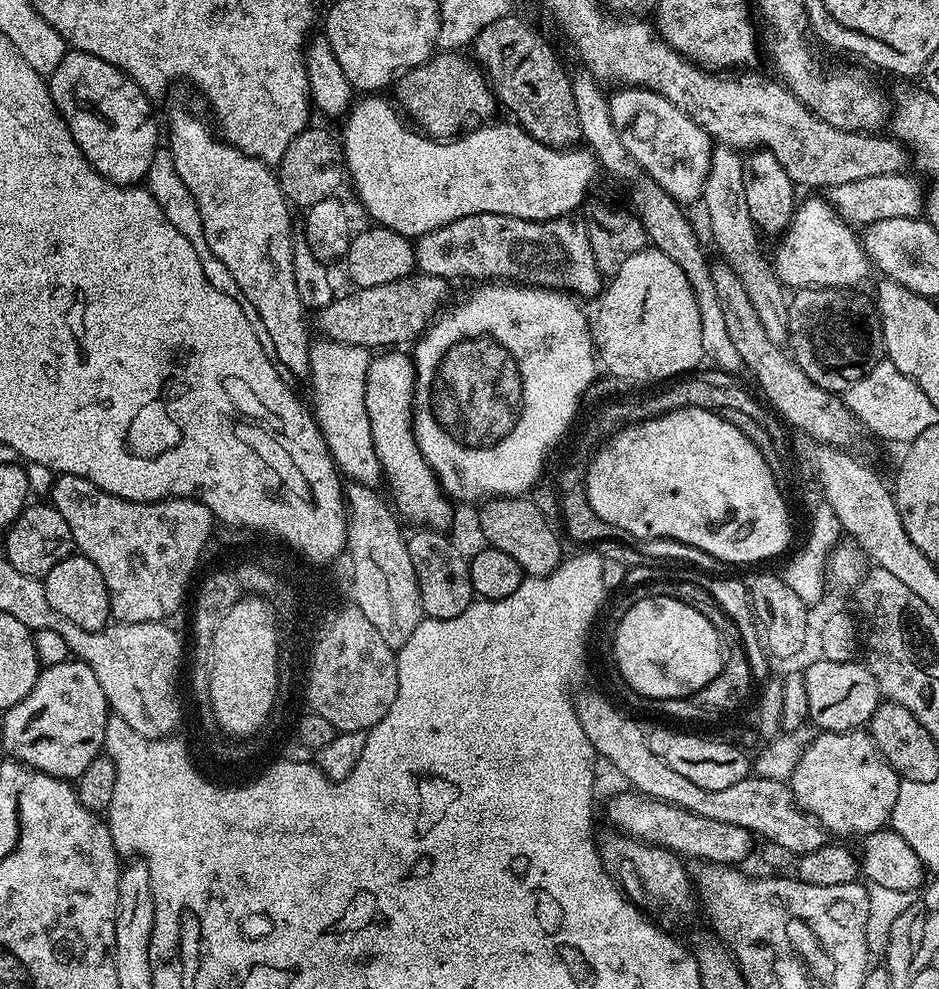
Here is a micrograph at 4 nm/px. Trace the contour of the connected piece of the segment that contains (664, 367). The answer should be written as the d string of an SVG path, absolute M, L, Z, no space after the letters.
M649 246L643 248L638 254L630 254L630 258L626 258L626 262L622 262L622 266L618 266L616 273L607 281L606 287L603 289L602 295L599 297L600 309L597 310L596 316L594 312L594 347L598 353L598 360L601 365L608 367L608 372L612 376L617 376L620 380L637 380L638 383L644 384L640 386L648 386L651 380L660 380L656 382L668 382L673 378L683 377L699 360L705 359L702 346L702 323L699 321L698 302L695 301L695 293L690 288L686 274L682 272L682 268L678 262L668 257L659 249Z

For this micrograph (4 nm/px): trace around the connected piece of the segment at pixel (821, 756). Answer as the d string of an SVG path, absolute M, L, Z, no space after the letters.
M864 730L820 732L806 746L790 777L792 797L801 811L815 817L829 833L857 838L883 829L891 821L900 782Z

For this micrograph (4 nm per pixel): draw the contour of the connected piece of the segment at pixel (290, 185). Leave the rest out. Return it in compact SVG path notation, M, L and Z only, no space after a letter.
M309 126L298 133L278 157L278 183L289 205L296 204L301 210L312 208L323 199L335 197L340 191L340 183L346 180L344 149L341 141L336 140L324 128Z

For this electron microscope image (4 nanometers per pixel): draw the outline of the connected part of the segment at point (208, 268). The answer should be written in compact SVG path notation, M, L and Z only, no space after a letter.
M157 147L154 158L151 160L150 170L146 177L146 187L152 197L158 202L160 208L166 214L167 220L198 253L198 260L202 265L206 280L210 282L216 290L222 290L228 297L234 297L235 300L241 301L243 296L238 290L237 283L234 282L234 276L230 274L226 266L218 260L217 256L210 250L209 243L206 242L205 231L202 230L201 215L198 212L197 203L194 202L193 195L178 177L178 172L174 169L172 152L167 147Z

